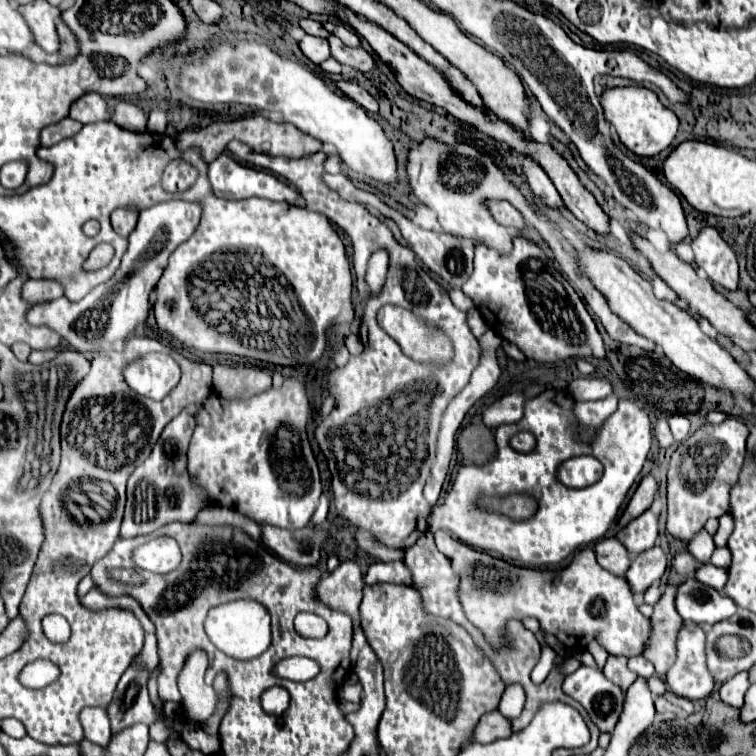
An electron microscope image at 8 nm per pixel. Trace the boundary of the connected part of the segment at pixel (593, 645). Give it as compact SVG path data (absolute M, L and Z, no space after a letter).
M594 640L588 644L588 652L594 656L594 660L596 660L598 668L602 668L602 666L604 666L604 662L606 662L606 658L608 658L608 652L606 652L598 642L594 642Z

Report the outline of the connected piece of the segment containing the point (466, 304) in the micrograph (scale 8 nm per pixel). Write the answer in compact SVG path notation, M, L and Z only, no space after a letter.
M450 288L448 290L450 294L450 298L452 298L452 302L454 302L454 306L456 308L460 308L460 310L464 310L464 312L470 312L470 310L474 310L474 302L460 290L460 288Z

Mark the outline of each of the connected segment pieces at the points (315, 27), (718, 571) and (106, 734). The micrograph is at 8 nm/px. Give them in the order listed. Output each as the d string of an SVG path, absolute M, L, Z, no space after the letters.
M310 18L300 20L300 26L302 26L302 30L304 30L306 34L310 34L310 36L320 36L320 38L328 38L328 36L330 36L330 32L326 32L320 22L310 20Z
M702 564L698 570L696 570L696 580L706 584L706 586L712 586L716 590L722 590L726 580L728 580L728 570L724 568L716 568L714 564Z
M84 708L80 712L80 722L84 728L86 740L100 744L100 746L108 744L112 736L112 728L108 720L108 712L104 708Z

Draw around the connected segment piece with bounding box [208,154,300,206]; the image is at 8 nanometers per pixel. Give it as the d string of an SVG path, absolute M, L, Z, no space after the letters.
M222 154L214 162L208 164L208 180L210 180L214 196L226 198L226 200L266 198L266 200L272 200L272 202L286 202L286 204L294 206L294 204L298 204L298 198L300 198L300 192L296 188L292 188L290 184L282 182L274 174L262 172L262 170L254 170L250 166L242 166L236 160L232 160L232 156L228 156L228 154Z

